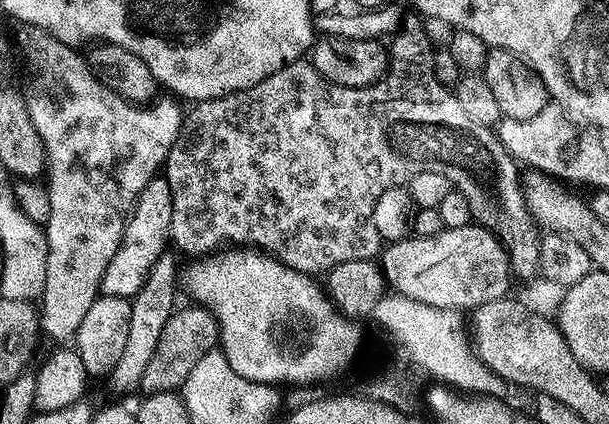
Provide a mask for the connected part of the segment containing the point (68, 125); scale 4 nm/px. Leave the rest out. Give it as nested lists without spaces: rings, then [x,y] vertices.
[[[22,26],[19,29],[18,40],[16,36],[16,46],[22,49],[22,58],[26,61],[26,90],[24,97],[28,104],[28,116],[32,124],[36,124],[36,132],[40,132],[40,140],[46,149],[46,161],[48,163],[48,179],[50,178],[50,187],[48,193],[50,196],[50,214],[46,217],[44,229],[46,232],[46,275],[44,276],[44,288],[40,295],[42,301],[42,310],[40,306],[40,330],[43,335],[46,334],[54,344],[66,344],[74,337],[74,333],[80,328],[84,316],[88,313],[88,308],[98,297],[104,280],[104,272],[108,272],[108,264],[112,264],[112,256],[122,247],[122,237],[126,227],[126,219],[130,217],[130,211],[138,202],[138,198],[144,192],[144,188],[149,182],[165,167],[166,157],[176,140],[176,136],[182,127],[184,110],[177,106],[179,103],[173,97],[159,97],[149,104],[135,104],[127,98],[120,97],[116,92],[112,92],[100,79],[91,72],[90,65],[86,63],[85,57],[81,53],[77,54],[73,45],[56,40],[50,34],[45,34],[40,28],[35,26]]]

